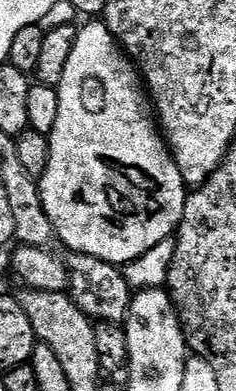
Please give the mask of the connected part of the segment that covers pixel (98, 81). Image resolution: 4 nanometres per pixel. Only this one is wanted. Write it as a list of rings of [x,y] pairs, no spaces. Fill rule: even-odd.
[[[87,22],[84,24],[87,25],[82,25],[79,28],[77,42],[73,42],[73,54],[69,54],[65,74],[57,86],[61,110],[57,110],[57,126],[53,126],[49,137],[51,141],[49,166],[37,183],[41,202],[45,206],[45,214],[53,226],[58,243],[61,242],[65,247],[71,248],[67,250],[72,253],[80,252],[116,266],[126,266],[129,262],[141,258],[141,254],[145,254],[145,250],[153,250],[153,246],[157,246],[157,242],[172,239],[173,233],[178,229],[180,222],[183,221],[183,211],[187,205],[189,189],[181,178],[181,170],[177,170],[175,157],[171,155],[171,149],[164,133],[153,115],[153,104],[148,93],[143,89],[145,81],[139,69],[135,67],[131,57],[117,43],[115,35],[107,28],[106,23]]]

